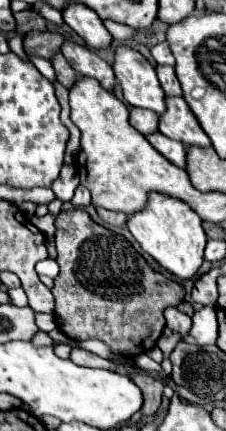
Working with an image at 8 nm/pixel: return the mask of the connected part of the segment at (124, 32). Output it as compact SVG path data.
M109 20L109 22L105 22L105 26L107 26L107 30L113 34L113 38L117 42L125 42L125 40L129 40L129 38L135 36L135 30L129 28L129 26L125 26L125 24L117 24L117 22Z

